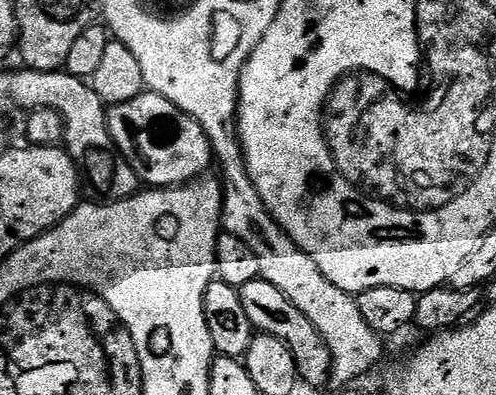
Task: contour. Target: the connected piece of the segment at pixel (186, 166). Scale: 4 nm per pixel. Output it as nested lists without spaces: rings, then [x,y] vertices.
[[[152,92],[135,96],[135,100],[127,100],[118,106],[109,106],[107,110],[109,120],[109,135],[113,137],[113,145],[117,153],[130,159],[133,171],[138,179],[149,188],[168,188],[183,186],[194,181],[206,173],[210,165],[214,165],[213,149],[207,140],[207,132],[187,112],[175,108],[171,100]]]

